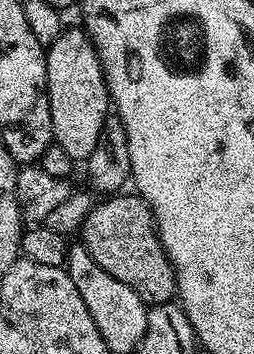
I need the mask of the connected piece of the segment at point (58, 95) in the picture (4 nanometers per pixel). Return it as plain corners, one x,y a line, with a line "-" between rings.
65,28
58,40
47,47
46,76
55,145
66,148
74,160
86,160
94,152
104,122
110,117
110,99
98,52
83,29

